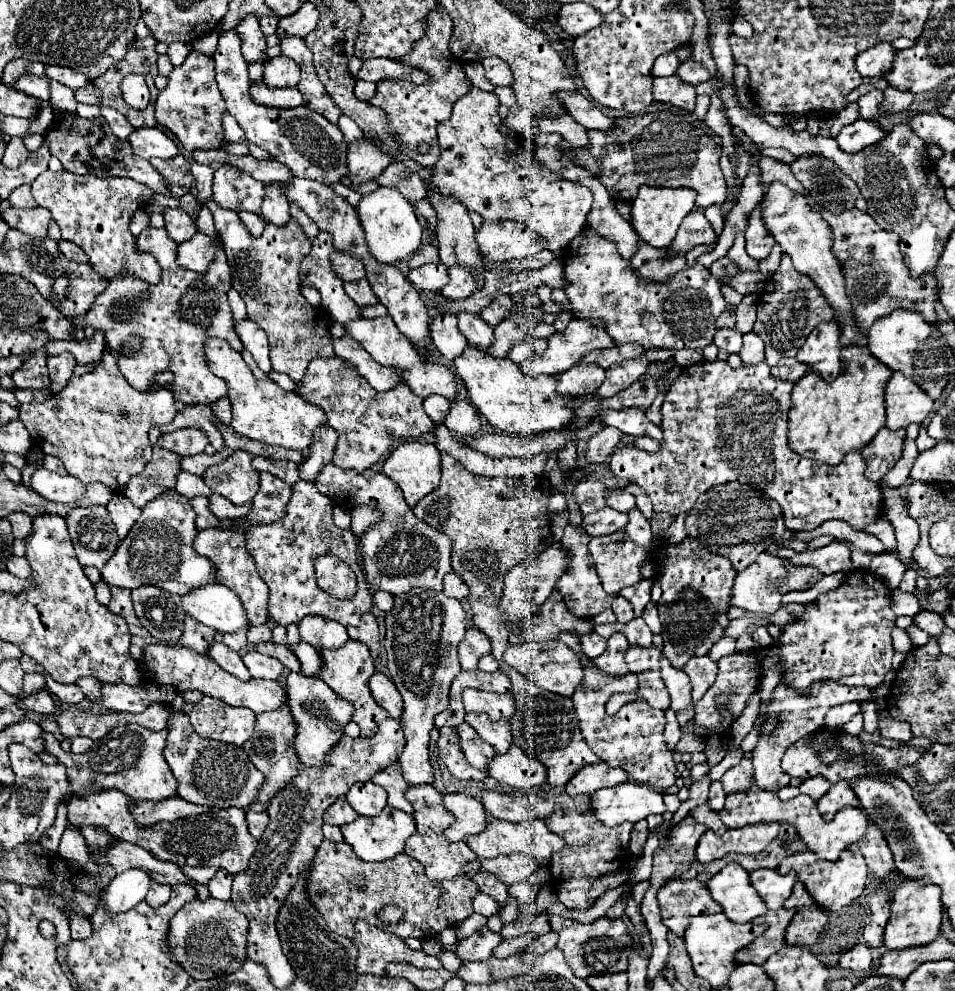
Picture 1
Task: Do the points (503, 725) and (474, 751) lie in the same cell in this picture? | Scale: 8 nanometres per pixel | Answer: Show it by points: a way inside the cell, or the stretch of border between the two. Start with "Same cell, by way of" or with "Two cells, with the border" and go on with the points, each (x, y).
Two cells, with the border (465, 722), (472, 726), (474, 731), (477, 731), (477, 734), (483, 740), (486, 740), (491, 746), (495, 747), (497, 755)

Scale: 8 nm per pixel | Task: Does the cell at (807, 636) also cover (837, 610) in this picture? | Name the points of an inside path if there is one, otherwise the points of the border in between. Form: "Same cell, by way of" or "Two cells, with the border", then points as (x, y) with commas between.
Same cell, by way of (810, 628), (826, 611)

